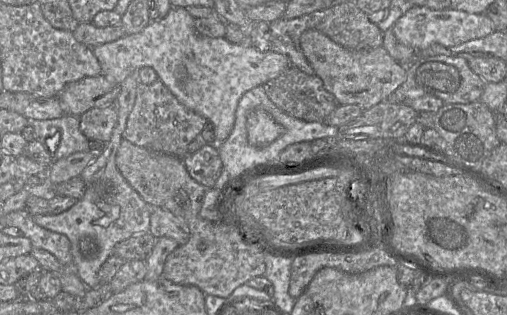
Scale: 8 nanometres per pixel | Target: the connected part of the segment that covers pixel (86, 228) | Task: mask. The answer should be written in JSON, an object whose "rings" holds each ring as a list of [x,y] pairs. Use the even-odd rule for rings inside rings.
{"rings":[[[134,72],[119,85],[119,93],[112,105],[117,112],[117,124],[110,140],[100,146],[94,160],[80,174],[86,186],[83,197],[60,214],[32,216],[33,221],[42,228],[63,234],[69,239],[73,270],[87,288],[99,285],[98,271],[113,254],[117,243],[149,231],[150,205],[130,186],[116,165],[116,154],[139,84],[138,74]]]}

